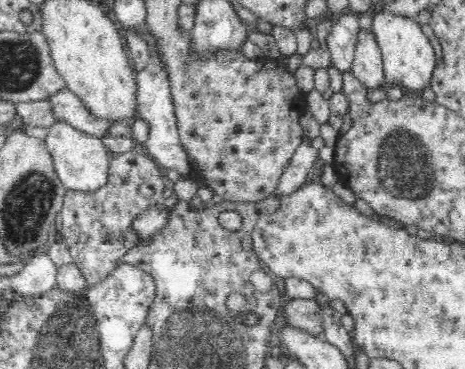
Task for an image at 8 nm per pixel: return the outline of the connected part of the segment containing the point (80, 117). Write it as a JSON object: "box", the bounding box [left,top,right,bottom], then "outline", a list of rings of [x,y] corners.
{"box":[49,89,120,139],"outline":[[[69,89],[56,92],[49,97],[57,120],[68,122],[73,128],[95,138],[103,139],[120,118],[97,116],[88,106]]]}

